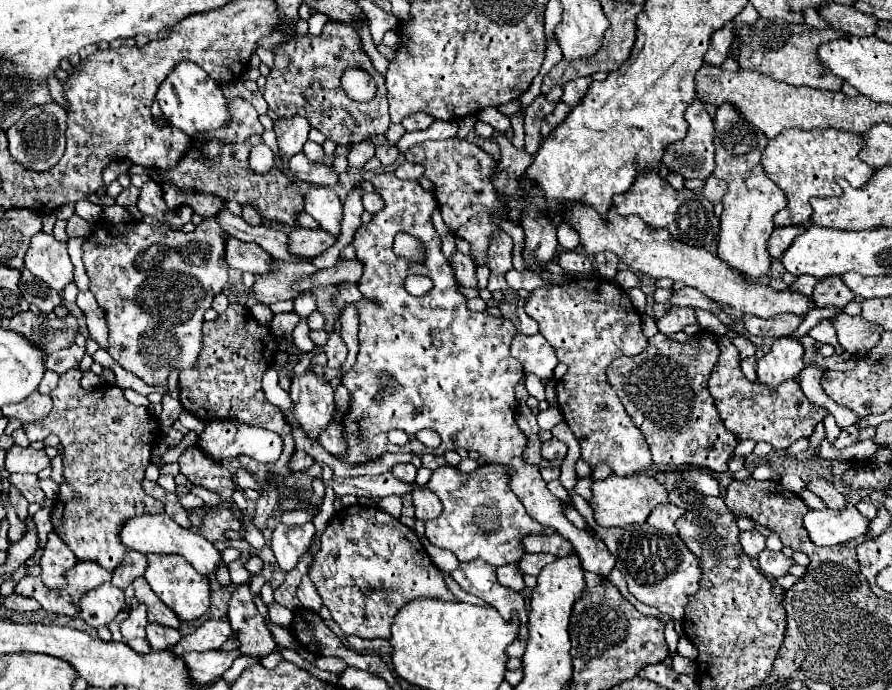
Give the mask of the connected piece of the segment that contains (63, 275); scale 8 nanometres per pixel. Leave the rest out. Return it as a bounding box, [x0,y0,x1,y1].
[24,232,74,294]

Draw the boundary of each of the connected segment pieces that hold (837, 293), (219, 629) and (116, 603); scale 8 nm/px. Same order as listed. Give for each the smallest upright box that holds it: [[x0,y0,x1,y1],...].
[[812,276,854,308],[174,618,232,656],[80,582,124,628]]

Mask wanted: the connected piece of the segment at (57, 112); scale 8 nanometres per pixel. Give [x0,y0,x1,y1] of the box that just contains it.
[6,102,66,172]

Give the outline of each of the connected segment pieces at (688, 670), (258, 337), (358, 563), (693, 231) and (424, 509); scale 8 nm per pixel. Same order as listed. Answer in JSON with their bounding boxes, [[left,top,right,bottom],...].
[[672,652,696,674],[180,304,294,480],[310,506,458,638],[612,170,720,248],[412,486,442,520]]

